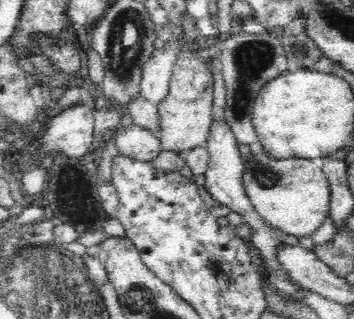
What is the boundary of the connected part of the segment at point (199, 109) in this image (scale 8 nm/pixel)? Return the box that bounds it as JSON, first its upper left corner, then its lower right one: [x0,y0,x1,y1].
[156,50,214,156]

